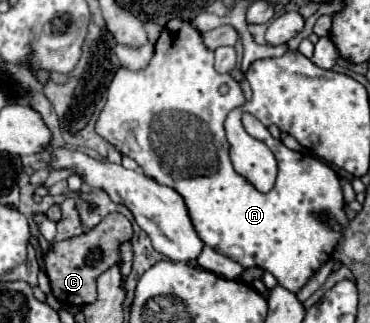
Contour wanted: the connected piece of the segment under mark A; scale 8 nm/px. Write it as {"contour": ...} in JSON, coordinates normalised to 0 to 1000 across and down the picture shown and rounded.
{"contour":[[[462,62],[435,99],[435,118],[419,142],[419,173],[392,223],[349,223],[338,211],[316,217],[289,279],[289,322],[262,372],[262,415],[300,440],[327,477],[359,489],[386,520],[397,551],[484,594],[484,607],[500,619],[511,675],[538,737],[565,768],[635,805],[657,830],[695,824],[732,842],[765,892],[803,910],[862,836],[862,824],[895,805],[895,786],[916,749],[916,718],[905,718],[889,687],[911,687],[916,700],[932,700],[943,687],[927,650],[922,557],[884,502],[835,477],[781,464],[759,433],[743,433],[689,359],[657,353],[662,402],[684,415],[684,427],[716,440],[754,508],[743,576],[722,601],[689,588],[668,551],[646,545],[630,526],[630,508],[619,495],[619,440],[603,396],[614,353],[657,316],[662,297],[624,229],[592,229],[576,211],[576,161],[554,149],[543,105],[495,62]]]}

